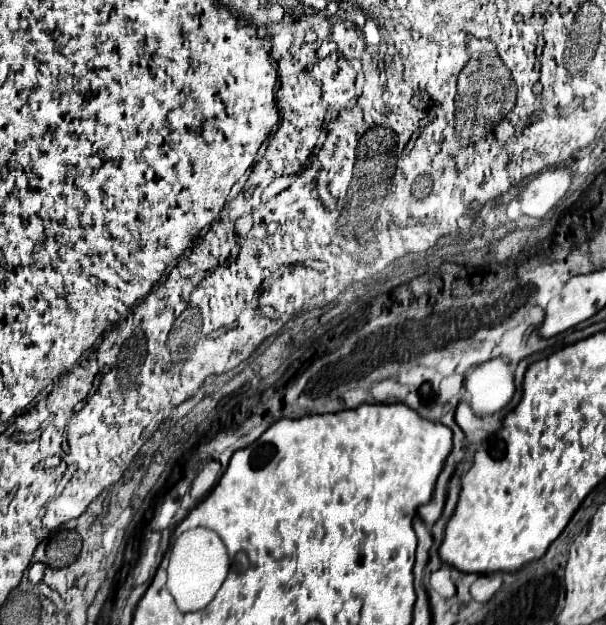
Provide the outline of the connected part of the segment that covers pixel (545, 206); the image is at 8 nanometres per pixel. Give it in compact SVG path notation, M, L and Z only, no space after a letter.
M563 166L533 178L521 192L521 212L533 218L543 218L569 190L571 176L571 168Z

